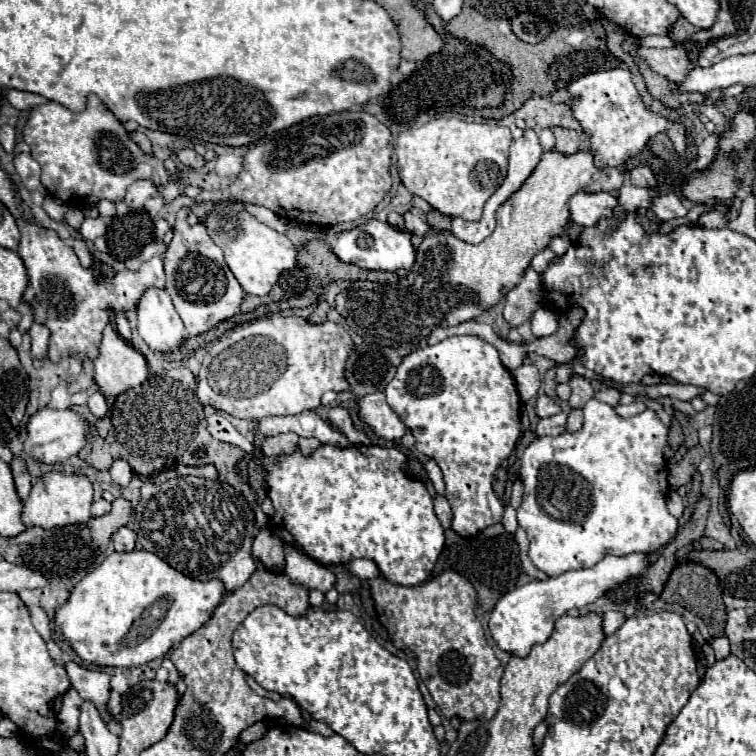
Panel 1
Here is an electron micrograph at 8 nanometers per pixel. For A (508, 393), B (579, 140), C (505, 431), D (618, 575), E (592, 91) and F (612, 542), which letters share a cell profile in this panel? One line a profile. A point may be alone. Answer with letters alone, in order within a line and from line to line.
A C
B
D
E
F

